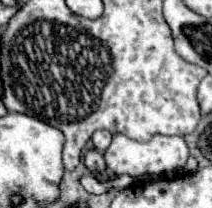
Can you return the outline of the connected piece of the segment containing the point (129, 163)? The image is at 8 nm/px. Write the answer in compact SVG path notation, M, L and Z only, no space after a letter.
M114 135L110 147L104 153L104 161L108 165L108 169L112 169L116 175L128 173L132 177L140 177L140 175L162 175L162 173L170 173L176 169L182 169L184 163L188 159L188 145L182 137L164 137L164 135L154 135L154 139L140 143L134 141L126 135Z

